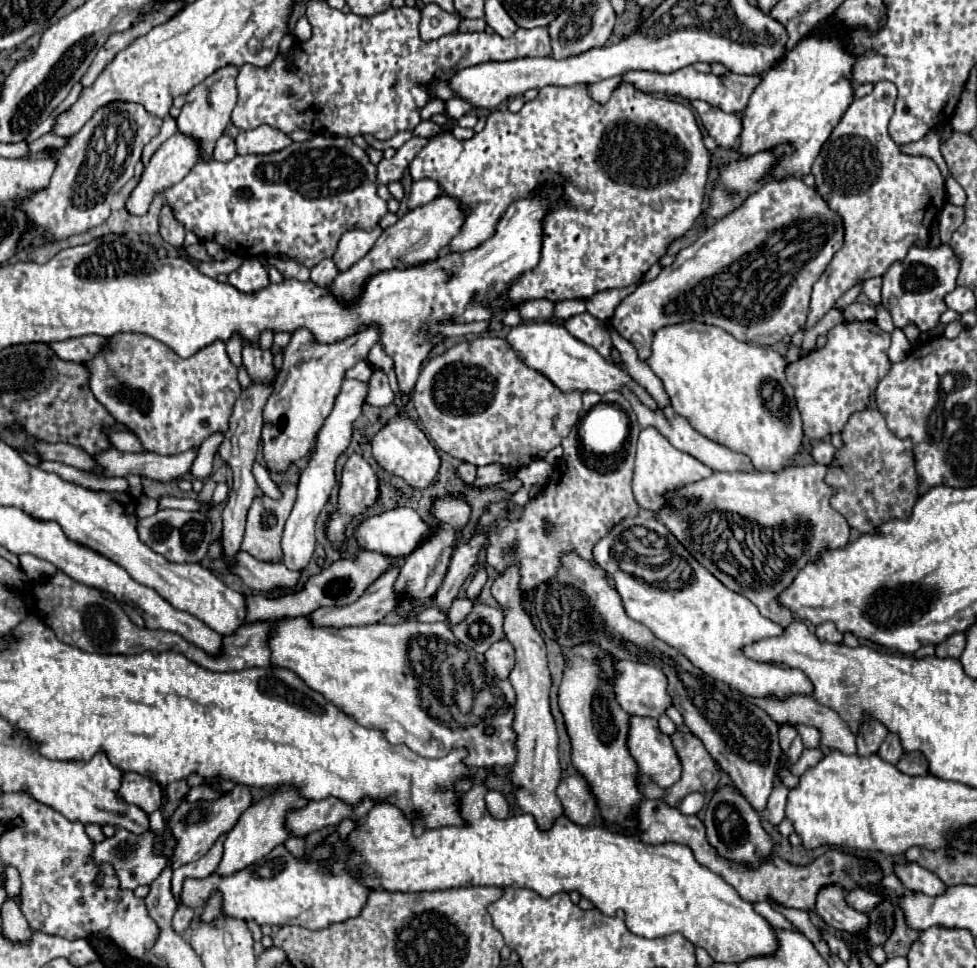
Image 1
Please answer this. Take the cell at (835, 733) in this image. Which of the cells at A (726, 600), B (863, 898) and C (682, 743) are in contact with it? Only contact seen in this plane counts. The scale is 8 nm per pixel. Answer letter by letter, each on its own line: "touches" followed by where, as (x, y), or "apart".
A: touches (780, 699)
B: apart
C: apart

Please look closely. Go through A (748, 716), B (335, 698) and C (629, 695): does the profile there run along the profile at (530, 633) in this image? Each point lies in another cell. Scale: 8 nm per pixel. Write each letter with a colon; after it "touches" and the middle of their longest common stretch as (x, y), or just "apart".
A: touches (540, 631)
B: touches (512, 723)
C: apart

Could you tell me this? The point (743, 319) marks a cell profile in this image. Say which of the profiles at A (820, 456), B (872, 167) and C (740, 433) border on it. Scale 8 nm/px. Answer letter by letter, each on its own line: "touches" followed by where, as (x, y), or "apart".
A: apart
B: touches (833, 255)
C: touches (710, 325)

